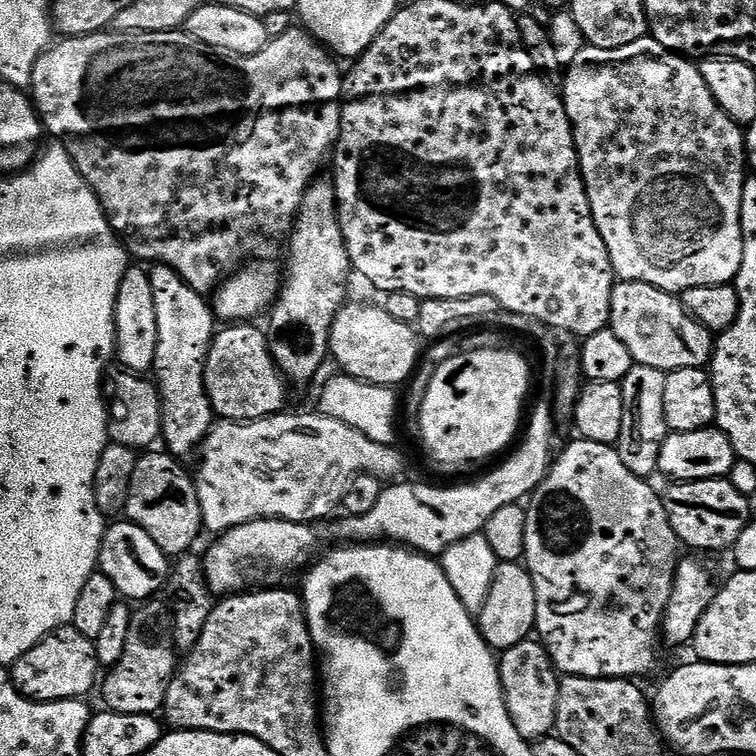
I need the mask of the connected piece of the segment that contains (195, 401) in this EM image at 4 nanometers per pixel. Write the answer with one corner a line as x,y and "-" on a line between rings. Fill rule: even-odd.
157,264
148,273
154,286
154,310
158,314
158,354
154,354
154,383
162,402
162,444
177,458
197,451
214,423
212,403
204,385
204,367
218,328
214,308
173,268

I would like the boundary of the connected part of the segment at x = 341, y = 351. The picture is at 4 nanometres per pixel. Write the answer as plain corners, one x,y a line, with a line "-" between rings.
345,303
340,313
334,318
328,351
331,359
336,360
336,364
341,373
345,376
353,376
367,384
383,384
385,386
407,385
411,381
417,364
422,355
422,340
415,327
404,320
399,320
396,316
391,316
384,308
375,308
372,304
352,304

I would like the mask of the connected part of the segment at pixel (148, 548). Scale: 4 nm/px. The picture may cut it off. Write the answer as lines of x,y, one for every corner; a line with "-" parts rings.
112,522
105,527
102,546
100,547
98,570
102,574
106,574
106,578
110,578
110,582
114,582
117,593
125,601
147,602
159,593
156,592
159,588
163,589
167,585
170,575
170,557
162,550
158,550
158,545
155,544
154,538
150,538
150,534
146,534
146,530
142,530
142,526
131,522
123,522
124,524
116,523
120,522

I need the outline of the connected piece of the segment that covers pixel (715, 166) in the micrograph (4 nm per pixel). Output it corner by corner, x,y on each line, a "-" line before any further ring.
651,38
630,42
630,46
618,46
614,50
585,46
578,58
574,58
574,62
567,65
563,73
562,99
566,114
572,123
576,153
580,159
580,173
584,179
592,217
598,226
598,234
602,234
602,242
606,242
613,273
621,281
649,284
664,294
682,294
698,286
732,284
742,266
740,211
742,186
746,179
746,132
741,125
728,117
722,106
718,106
714,94
710,94
710,86
706,86
702,78
699,67
689,57
673,54
666,46

